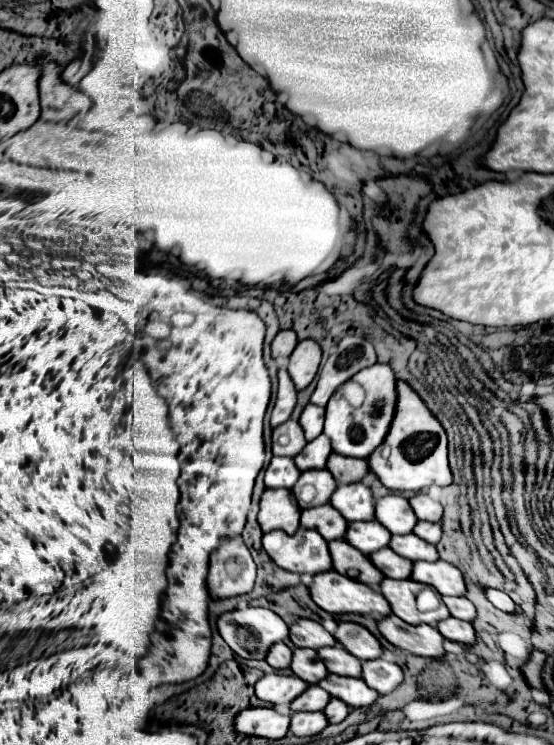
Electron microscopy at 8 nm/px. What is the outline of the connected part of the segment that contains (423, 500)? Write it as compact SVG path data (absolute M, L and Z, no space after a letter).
M417 494L415 498L409 500L417 518L427 520L427 522L441 522L443 518L443 506L435 500L431 500L427 494Z

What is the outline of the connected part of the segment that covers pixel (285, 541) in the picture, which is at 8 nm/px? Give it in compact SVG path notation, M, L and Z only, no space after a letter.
M299 528L293 536L285 532L263 534L263 548L273 562L289 572L319 574L333 568L327 540L313 530Z

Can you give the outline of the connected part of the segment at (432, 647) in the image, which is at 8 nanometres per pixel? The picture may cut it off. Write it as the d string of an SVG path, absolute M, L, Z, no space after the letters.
M391 614L391 616L385 616L383 620L379 620L379 632L393 646L403 648L415 656L441 658L445 654L443 636L433 626L427 626L427 624L411 626Z

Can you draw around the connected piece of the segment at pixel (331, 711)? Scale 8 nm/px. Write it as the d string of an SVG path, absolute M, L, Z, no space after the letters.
M331 698L323 712L327 714L327 718L329 718L329 722L331 722L331 724L337 724L337 722L341 722L341 720L345 720L345 718L347 718L347 714L349 714L349 706L347 706L343 700Z

